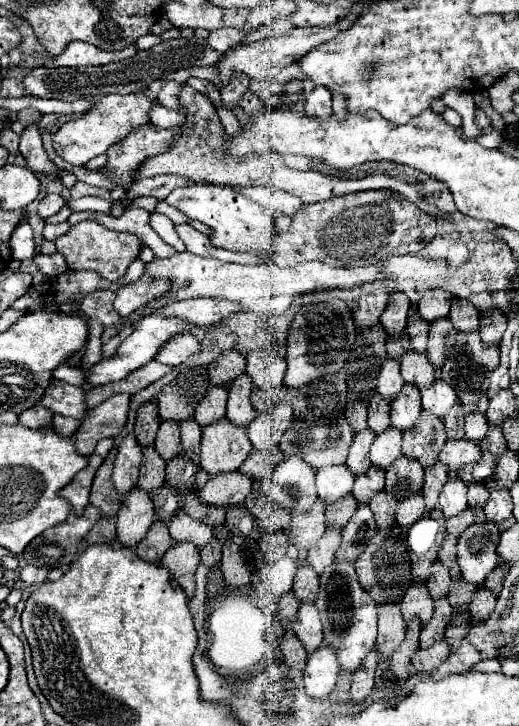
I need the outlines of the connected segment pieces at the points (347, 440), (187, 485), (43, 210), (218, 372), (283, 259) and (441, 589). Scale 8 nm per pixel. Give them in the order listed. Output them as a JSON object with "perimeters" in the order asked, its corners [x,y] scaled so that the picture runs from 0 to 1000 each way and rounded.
{"perimeters":[[[[568,576],[541,603],[541,620],[549,628],[561,628],[561,625],[584,628],[611,647],[630,639],[665,639],[676,609],[680,609],[680,592],[669,576],[649,576],[634,584],[599,584]]],[[[345,623],[337,631],[322,636],[322,667],[337,669],[341,678],[360,678],[372,672],[376,650],[356,650],[360,636],[364,636],[364,628],[356,628],[353,623]]],[[[91,267],[79,278],[75,278],[75,298],[79,300],[91,300],[91,298],[102,298],[102,295],[110,295],[121,284],[129,281],[129,275],[121,273],[121,270],[114,270],[114,267]]],[[[437,482],[437,485],[426,485],[414,499],[403,501],[399,512],[403,512],[403,521],[410,529],[434,532],[453,518],[472,512],[472,501],[476,501],[472,490],[461,482]]],[[[750,262],[684,264],[584,284],[561,300],[561,311],[549,320],[534,320],[526,361],[534,366],[565,366],[580,358],[626,358],[626,364],[657,369],[696,369],[753,353],[800,350],[838,322],[838,300],[776,270],[757,270]]],[[[834,774],[830,780],[830,793],[819,799],[819,807],[827,813],[827,818],[842,826],[842,821],[861,821],[865,815],[865,804],[869,804],[869,793],[865,785],[854,774]]]]}

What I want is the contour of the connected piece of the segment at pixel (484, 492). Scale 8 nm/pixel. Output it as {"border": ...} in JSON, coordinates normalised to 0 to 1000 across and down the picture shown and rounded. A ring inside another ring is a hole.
{"border":[[[911,664],[911,667],[904,667],[900,686],[904,686],[908,697],[919,697],[919,694],[931,697],[942,689],[942,672],[931,664]]]}

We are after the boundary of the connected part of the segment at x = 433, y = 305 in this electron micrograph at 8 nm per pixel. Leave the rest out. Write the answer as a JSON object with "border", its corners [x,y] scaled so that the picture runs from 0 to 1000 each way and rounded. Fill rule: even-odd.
{"border":[[[850,397],[823,399],[803,419],[803,430],[823,444],[834,444],[842,438],[857,438],[865,433],[865,424],[869,424],[869,410],[873,408],[861,399],[850,399]]]}

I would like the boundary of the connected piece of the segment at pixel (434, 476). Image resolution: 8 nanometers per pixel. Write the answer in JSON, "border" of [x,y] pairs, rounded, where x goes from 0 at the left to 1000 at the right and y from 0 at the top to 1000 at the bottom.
{"border":[[[846,636],[846,639],[830,639],[819,645],[819,667],[815,667],[815,686],[819,686],[819,694],[823,694],[823,702],[834,702],[842,697],[842,683],[861,661],[861,650],[865,645]]]}

